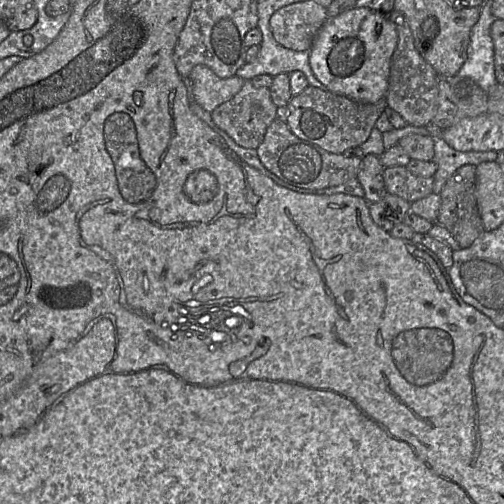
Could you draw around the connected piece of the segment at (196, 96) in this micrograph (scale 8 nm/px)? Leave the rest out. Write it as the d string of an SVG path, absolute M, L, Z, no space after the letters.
M202 64L195 66L186 80L190 85L192 100L208 112L231 99L245 83L237 75L220 78Z

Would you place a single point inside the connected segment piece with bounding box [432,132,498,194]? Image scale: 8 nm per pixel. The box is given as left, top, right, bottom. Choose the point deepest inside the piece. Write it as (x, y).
(448, 160)

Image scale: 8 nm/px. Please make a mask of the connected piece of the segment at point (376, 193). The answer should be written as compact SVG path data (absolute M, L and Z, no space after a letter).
M367 154L361 158L356 179L364 190L364 198L368 203L383 201L387 194L380 157Z

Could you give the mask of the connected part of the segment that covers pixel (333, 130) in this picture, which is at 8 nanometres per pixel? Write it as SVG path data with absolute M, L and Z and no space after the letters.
M308 85L289 100L286 124L298 138L327 152L343 154L345 150L359 147L367 140L377 119L386 107L385 97L375 103L363 103L344 95Z

